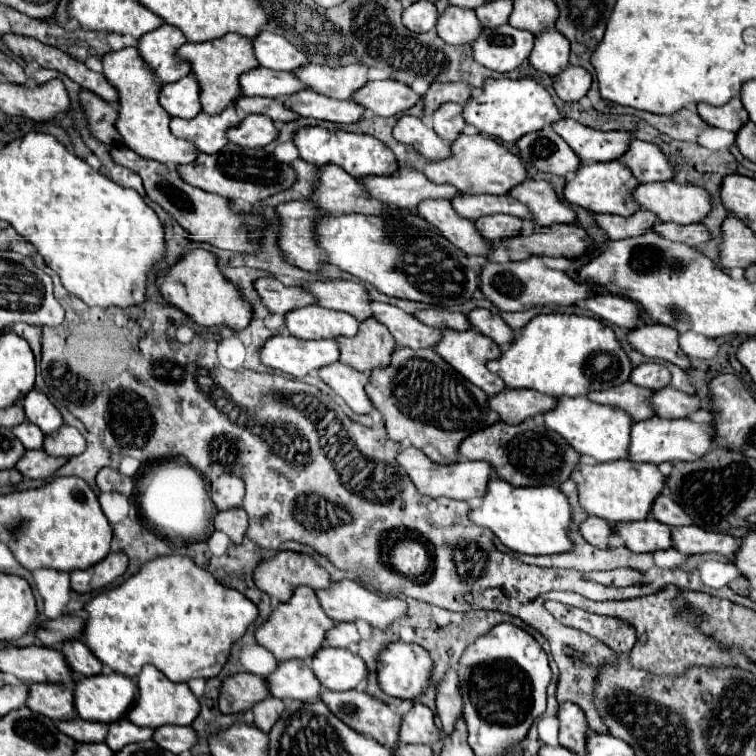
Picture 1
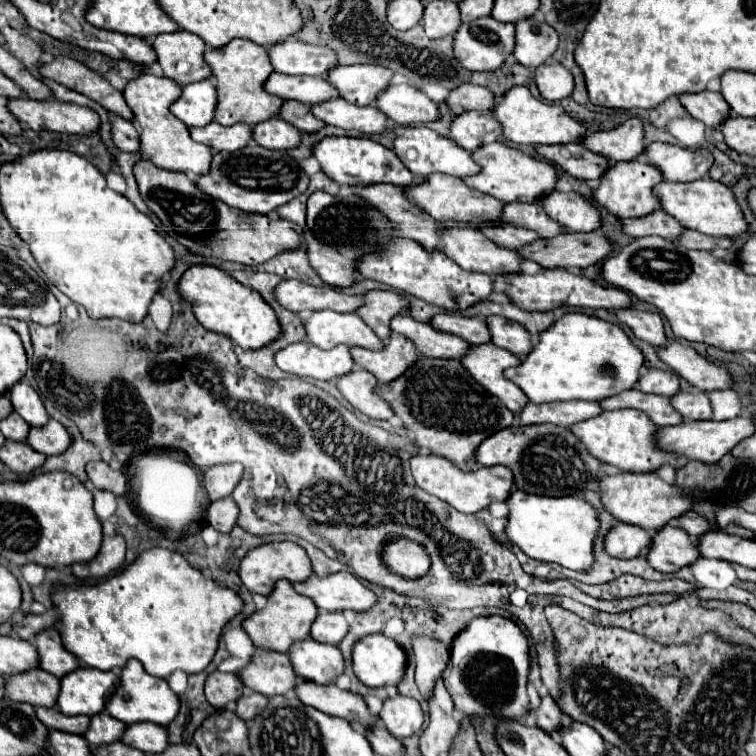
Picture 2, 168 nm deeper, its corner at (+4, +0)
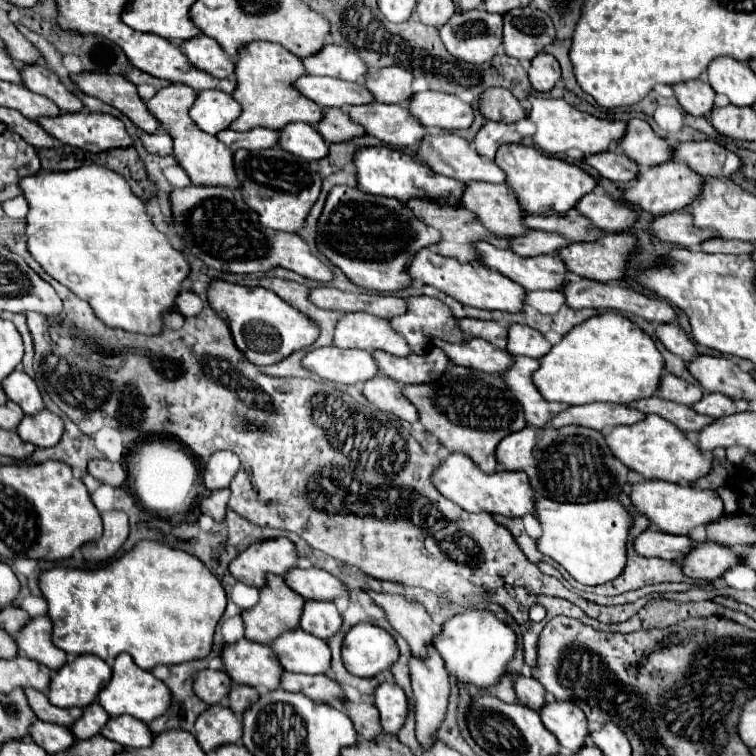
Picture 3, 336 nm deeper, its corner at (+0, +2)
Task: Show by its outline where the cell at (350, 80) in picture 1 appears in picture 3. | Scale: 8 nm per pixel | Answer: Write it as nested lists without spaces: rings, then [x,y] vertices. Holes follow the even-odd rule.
[[[384,67],[370,71],[364,77],[364,85],[374,95],[376,103],[406,103],[412,95],[412,73],[402,67]]]

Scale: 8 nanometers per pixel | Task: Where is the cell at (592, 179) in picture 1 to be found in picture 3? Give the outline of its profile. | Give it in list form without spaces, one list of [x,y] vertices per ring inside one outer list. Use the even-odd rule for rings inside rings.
[[[668,161],[656,167],[642,169],[636,181],[632,183],[632,187],[626,187],[624,199],[642,211],[648,211],[652,215],[664,215],[664,213],[686,209],[694,201],[694,197],[700,195],[702,185],[704,185],[704,179],[696,175],[686,163]]]

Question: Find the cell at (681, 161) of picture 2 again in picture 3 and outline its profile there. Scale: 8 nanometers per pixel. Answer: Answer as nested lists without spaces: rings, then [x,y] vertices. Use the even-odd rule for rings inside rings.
[[[690,141],[674,147],[674,159],[688,163],[704,179],[732,175],[740,169],[742,159],[714,141]]]

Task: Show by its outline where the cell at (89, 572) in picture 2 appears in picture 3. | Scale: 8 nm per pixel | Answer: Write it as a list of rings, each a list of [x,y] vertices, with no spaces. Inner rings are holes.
[[[104,511],[102,515],[102,523],[104,523],[104,533],[100,539],[90,541],[86,545],[82,545],[82,555],[88,561],[108,561],[110,557],[116,555],[116,551],[122,547],[122,543],[126,541],[130,527],[128,527],[128,515],[122,511]]]

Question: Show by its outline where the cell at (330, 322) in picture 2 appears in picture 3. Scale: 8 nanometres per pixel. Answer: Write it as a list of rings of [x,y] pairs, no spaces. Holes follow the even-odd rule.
[[[346,313],[334,335],[334,345],[340,349],[364,349],[364,351],[388,351],[396,357],[408,357],[412,349],[406,339],[396,333],[388,319],[370,315],[370,313]]]

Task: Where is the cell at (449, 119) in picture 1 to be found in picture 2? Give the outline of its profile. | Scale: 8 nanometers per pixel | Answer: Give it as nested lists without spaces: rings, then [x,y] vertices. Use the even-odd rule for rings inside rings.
[[[464,111],[456,115],[450,123],[450,139],[456,141],[462,149],[472,151],[476,145],[482,145],[480,133],[484,131],[494,131],[500,125],[490,113],[480,113],[480,111]]]

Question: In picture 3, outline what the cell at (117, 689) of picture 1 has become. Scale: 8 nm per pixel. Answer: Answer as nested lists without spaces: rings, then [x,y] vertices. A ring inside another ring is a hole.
[[[78,655],[62,665],[50,679],[48,701],[56,707],[86,707],[96,701],[112,669],[94,655]]]

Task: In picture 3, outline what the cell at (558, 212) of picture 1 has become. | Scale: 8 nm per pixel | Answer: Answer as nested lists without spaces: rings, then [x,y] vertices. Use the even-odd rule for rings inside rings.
[[[592,191],[584,195],[576,209],[578,213],[588,215],[588,219],[596,223],[596,227],[600,227],[604,233],[626,231],[638,219],[638,213],[632,209],[632,205],[616,201],[604,191]]]

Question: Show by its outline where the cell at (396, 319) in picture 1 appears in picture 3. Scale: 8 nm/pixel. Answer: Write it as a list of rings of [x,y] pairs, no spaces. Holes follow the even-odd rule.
[[[478,337],[470,339],[468,343],[446,343],[446,341],[436,341],[436,343],[440,349],[446,351],[446,355],[456,365],[472,367],[494,375],[504,373],[512,365],[512,355],[506,349],[498,349],[492,343]]]

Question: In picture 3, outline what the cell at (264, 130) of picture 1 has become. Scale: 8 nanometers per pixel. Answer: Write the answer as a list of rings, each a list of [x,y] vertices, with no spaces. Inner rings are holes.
[[[290,123],[280,129],[278,145],[304,161],[320,161],[328,155],[328,143],[308,123]]]

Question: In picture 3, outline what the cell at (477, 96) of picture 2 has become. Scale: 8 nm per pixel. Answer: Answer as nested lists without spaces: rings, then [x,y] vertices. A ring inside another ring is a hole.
[[[490,87],[482,93],[480,111],[490,121],[500,121],[500,123],[516,123],[520,119],[526,119],[528,113],[508,89],[500,87]]]

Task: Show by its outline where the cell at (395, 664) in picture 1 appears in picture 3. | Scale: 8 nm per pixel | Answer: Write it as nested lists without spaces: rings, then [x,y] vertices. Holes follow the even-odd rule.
[[[372,623],[350,627],[342,643],[344,667],[356,677],[374,677],[392,667],[398,659],[394,637]]]

